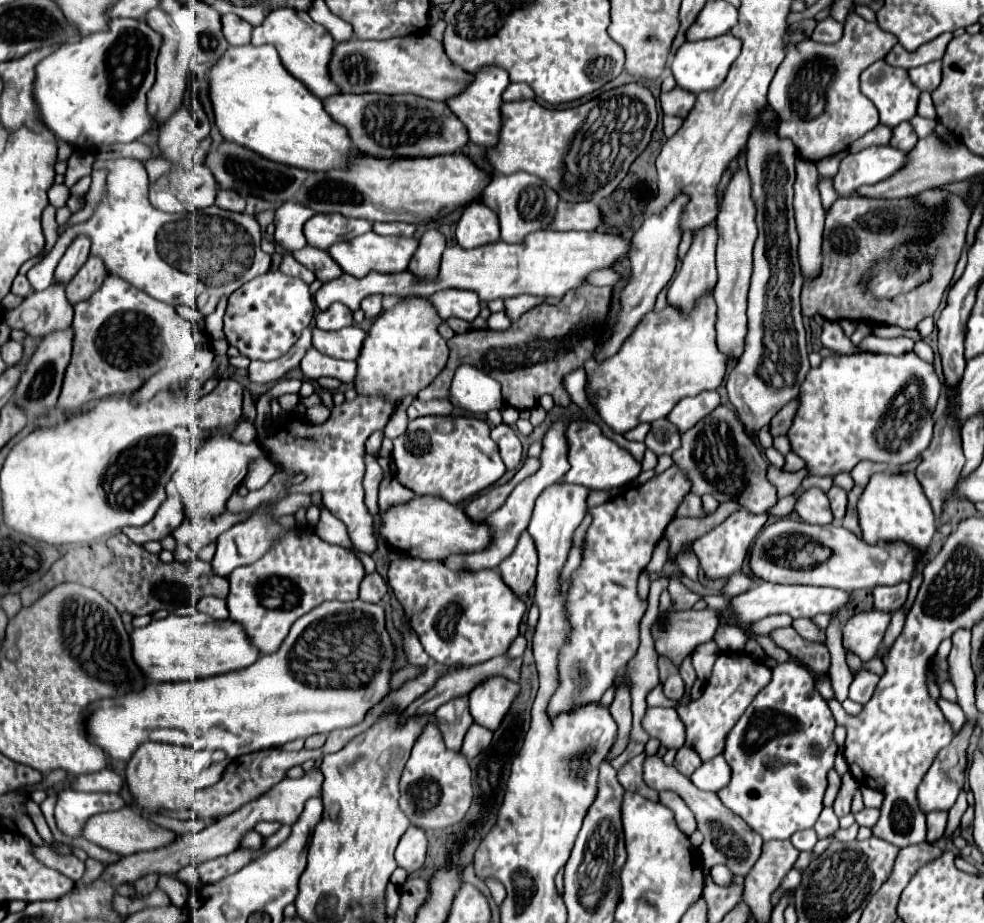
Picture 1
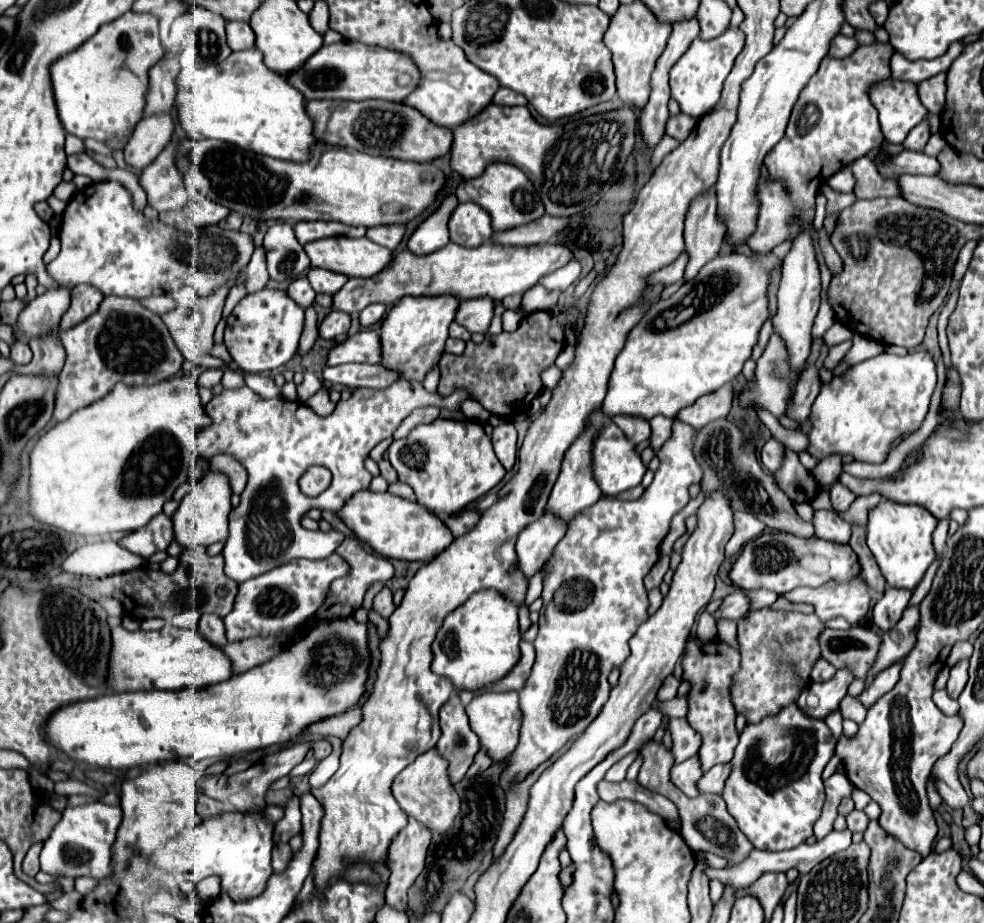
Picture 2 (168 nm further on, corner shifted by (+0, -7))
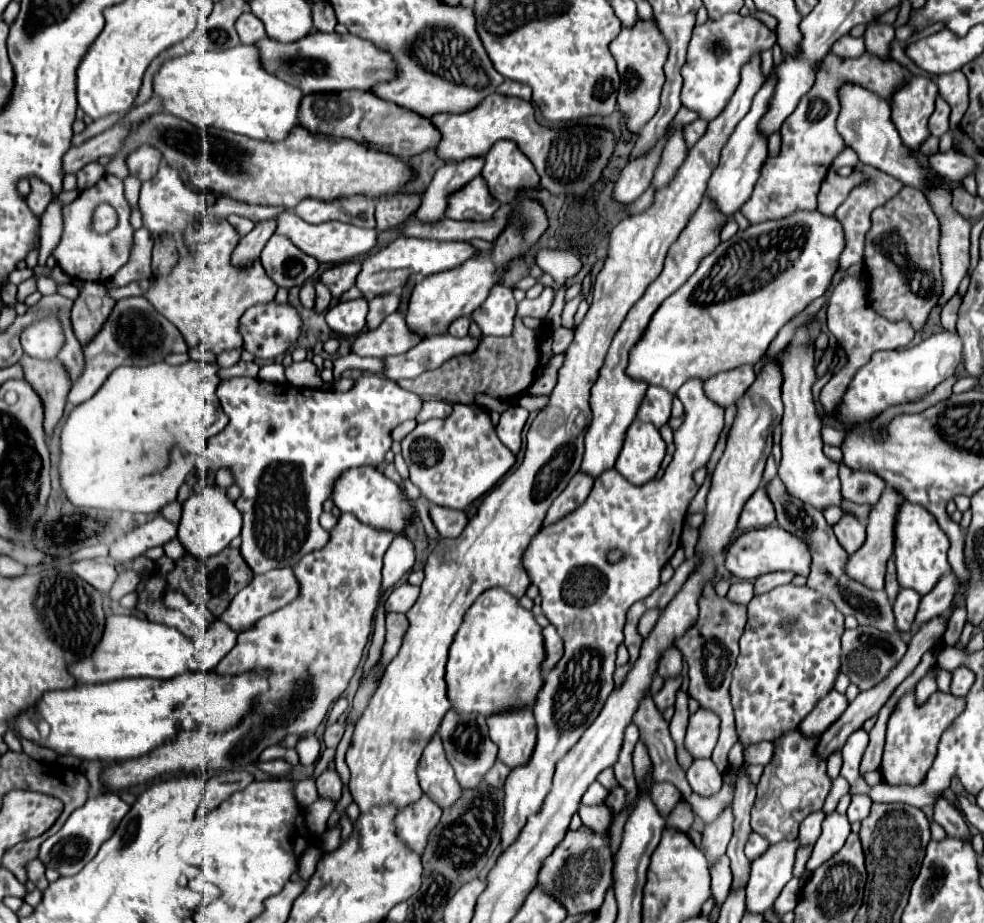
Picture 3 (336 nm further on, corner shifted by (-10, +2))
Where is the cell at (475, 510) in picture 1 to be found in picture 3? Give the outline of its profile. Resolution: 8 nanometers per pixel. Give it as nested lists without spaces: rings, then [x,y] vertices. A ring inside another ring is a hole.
[[[430,505],[430,519],[442,537],[458,537],[464,525],[468,523],[464,511],[438,507],[438,505]]]

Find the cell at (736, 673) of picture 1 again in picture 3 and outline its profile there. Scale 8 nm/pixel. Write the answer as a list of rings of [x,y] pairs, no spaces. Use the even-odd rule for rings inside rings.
[[[706,581],[702,595],[698,599],[698,607],[700,607],[698,621],[682,637],[674,639],[674,647],[682,651],[684,661],[688,663],[688,677],[690,677],[688,695],[692,699],[696,699],[700,703],[700,707],[714,711],[722,721],[720,739],[712,753],[712,761],[716,763],[718,771],[726,771],[728,769],[728,751],[738,741],[728,687],[732,681],[732,669],[736,667],[738,639],[746,625],[746,605],[734,603],[728,597],[718,597],[712,581]]]

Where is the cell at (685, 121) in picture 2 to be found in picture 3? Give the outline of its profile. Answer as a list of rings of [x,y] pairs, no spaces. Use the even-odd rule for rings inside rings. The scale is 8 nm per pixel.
[[[696,119],[694,123],[690,123],[690,125],[684,127],[684,139],[686,139],[688,147],[692,147],[706,133],[706,125],[708,123],[704,119]]]

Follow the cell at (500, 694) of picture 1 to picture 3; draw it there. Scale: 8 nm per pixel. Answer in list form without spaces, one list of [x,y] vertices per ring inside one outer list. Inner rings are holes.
[[[530,709],[490,715],[490,739],[498,747],[498,759],[506,767],[522,767],[528,763],[536,745],[536,721]]]

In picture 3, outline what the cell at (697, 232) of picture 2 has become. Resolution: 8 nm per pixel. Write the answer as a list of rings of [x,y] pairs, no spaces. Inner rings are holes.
[[[770,73],[768,79],[764,81],[764,87],[760,87],[760,91],[754,95],[754,101],[752,101],[750,111],[736,125],[734,133],[730,135],[728,143],[724,145],[720,163],[718,163],[718,167],[714,169],[714,173],[712,173],[710,181],[708,181],[706,195],[728,217],[732,217],[732,213],[736,209],[740,209],[748,201],[748,197],[752,195],[754,183],[758,181],[760,169],[762,169],[764,161],[768,159],[768,137],[766,135],[760,135],[758,123],[760,123],[760,115],[764,115],[764,111],[768,111],[768,103],[772,101],[772,87],[776,87],[776,79],[772,79],[772,73]]]

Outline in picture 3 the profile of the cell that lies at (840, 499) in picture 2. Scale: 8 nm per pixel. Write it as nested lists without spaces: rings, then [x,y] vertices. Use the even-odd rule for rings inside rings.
[[[840,463],[840,483],[846,501],[870,507],[876,505],[882,491],[886,489],[884,479],[872,475],[872,471],[852,471],[844,463]]]

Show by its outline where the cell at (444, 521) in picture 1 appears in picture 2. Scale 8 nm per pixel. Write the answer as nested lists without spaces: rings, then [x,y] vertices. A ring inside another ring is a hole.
[[[362,490],[346,502],[338,516],[356,534],[356,538],[370,544],[370,548],[374,548],[380,556],[390,560],[426,562],[436,558],[454,542],[454,536],[450,536],[450,528],[446,528],[446,524],[442,524],[442,520],[434,516],[434,512],[422,508],[418,502],[410,502],[388,492],[374,494],[370,490]]]

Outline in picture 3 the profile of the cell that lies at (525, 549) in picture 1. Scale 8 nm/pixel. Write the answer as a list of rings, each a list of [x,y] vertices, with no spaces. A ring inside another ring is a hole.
[[[578,471],[578,473],[570,479],[568,487],[554,499],[554,503],[552,503],[552,507],[548,509],[548,515],[546,515],[546,519],[544,519],[544,525],[554,523],[554,521],[562,519],[566,513],[570,513],[570,511],[574,511],[576,507],[580,507],[580,503],[584,503],[586,497],[590,495],[592,485],[594,485],[592,475],[584,475],[582,471]]]

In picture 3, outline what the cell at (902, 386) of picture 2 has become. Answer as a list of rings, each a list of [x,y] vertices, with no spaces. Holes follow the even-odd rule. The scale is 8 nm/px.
[[[948,331],[934,333],[912,349],[878,351],[876,355],[872,355],[868,365],[858,369],[852,383],[848,385],[840,403],[840,419],[844,423],[858,423],[880,415],[884,409],[892,405],[922,399],[938,383],[952,377],[960,361],[962,361],[962,341],[958,333]]]

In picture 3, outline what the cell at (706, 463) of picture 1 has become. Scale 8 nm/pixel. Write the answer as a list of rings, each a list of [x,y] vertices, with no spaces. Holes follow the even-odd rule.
[[[776,477],[772,479],[770,485],[766,485],[768,497],[774,503],[776,509],[776,521],[778,525],[788,531],[794,533],[796,537],[804,537],[804,541],[808,543],[810,551],[812,551],[812,563],[810,563],[810,575],[808,575],[808,587],[824,593],[844,615],[852,615],[858,619],[860,625],[864,627],[876,627],[880,631],[888,631],[890,635],[898,635],[898,627],[896,627],[896,619],[892,613],[892,603],[886,597],[886,591],[872,591],[870,587],[864,587],[862,583],[856,583],[854,579],[848,579],[848,575],[844,575],[844,563],[848,561],[848,553],[840,547],[832,527],[828,527],[822,511],[802,503],[800,499],[788,495],[788,491],[784,489],[782,481]]]

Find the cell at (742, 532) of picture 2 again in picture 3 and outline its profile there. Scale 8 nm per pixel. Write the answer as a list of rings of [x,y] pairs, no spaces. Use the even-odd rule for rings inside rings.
[[[758,487],[758,491],[746,501],[742,515],[738,519],[738,529],[748,531],[748,529],[760,529],[772,525],[776,519],[772,501],[768,499],[768,493],[764,487]]]

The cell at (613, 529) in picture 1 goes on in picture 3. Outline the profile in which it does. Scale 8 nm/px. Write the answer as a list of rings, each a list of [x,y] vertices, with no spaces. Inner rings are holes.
[[[690,379],[688,383],[684,383],[684,387],[680,387],[676,397],[684,403],[686,411],[684,411],[682,427],[676,429],[674,433],[674,445],[676,445],[674,459],[666,467],[664,475],[660,479],[652,479],[646,485],[636,487],[628,483],[628,479],[624,479],[614,467],[612,471],[604,471],[604,475],[596,479],[588,499],[576,511],[564,515],[564,519],[558,519],[548,527],[542,527],[524,551],[522,565],[528,571],[530,583],[540,589],[544,615],[550,619],[550,623],[558,629],[560,637],[564,639],[564,657],[558,661],[558,665],[552,671],[546,673],[544,687],[538,693],[538,701],[534,705],[534,719],[538,723],[536,749],[528,765],[512,769],[506,779],[504,827],[500,831],[502,851],[506,851],[506,847],[510,847],[518,839],[528,817],[540,811],[548,791],[552,789],[552,775],[554,775],[556,763],[578,743],[582,733],[594,723],[600,709],[604,707],[608,695],[614,689],[614,679],[612,679],[616,669],[614,661],[616,661],[616,649],[624,641],[622,629],[626,623],[626,611],[660,585],[660,569],[670,561],[670,557],[680,545],[684,517],[690,501],[698,491],[698,485],[694,483],[692,473],[700,467],[706,467],[714,451],[714,445],[718,441],[718,435],[724,427],[724,409],[704,395],[702,379]],[[610,549],[620,549],[624,553],[624,559],[616,565],[610,565],[606,561],[606,553]]]

